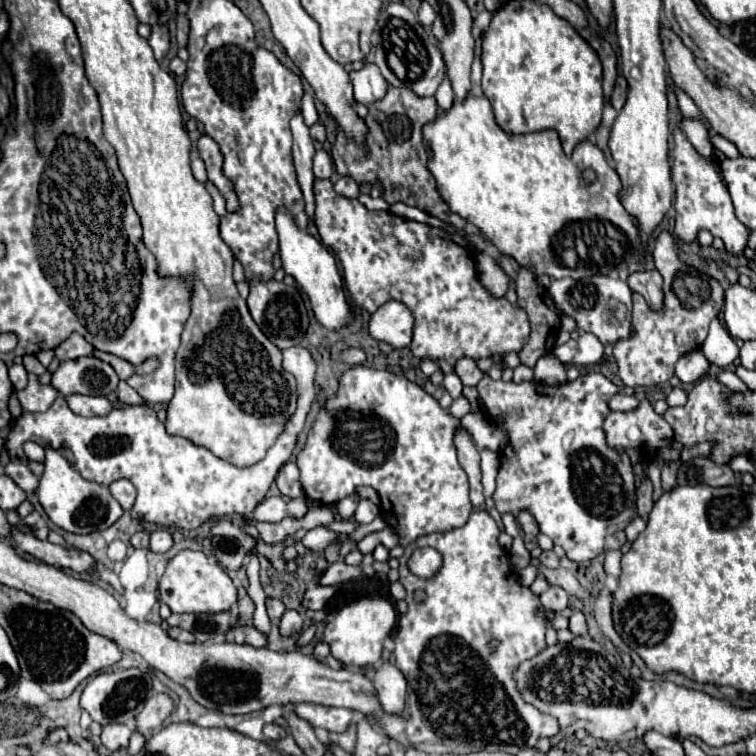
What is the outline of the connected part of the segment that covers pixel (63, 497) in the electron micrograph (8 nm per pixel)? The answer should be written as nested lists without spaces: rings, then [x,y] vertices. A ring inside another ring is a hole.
[[[46,449],[44,473],[40,477],[40,485],[36,493],[40,505],[44,507],[52,523],[64,531],[78,533],[78,535],[104,531],[106,527],[114,525],[118,517],[124,513],[120,503],[110,495],[110,489],[106,485],[82,479],[82,475],[78,475],[78,471],[54,449]]]

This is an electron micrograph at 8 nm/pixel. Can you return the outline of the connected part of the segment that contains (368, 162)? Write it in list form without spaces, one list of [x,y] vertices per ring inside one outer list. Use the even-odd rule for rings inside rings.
[[[390,87],[388,93],[384,95],[384,99],[372,103],[368,109],[370,109],[370,113],[364,121],[370,129],[368,139],[366,139],[366,147],[370,151],[370,157],[366,157],[364,149],[360,145],[356,145],[354,141],[350,141],[338,129],[336,143],[330,151],[334,165],[336,165],[336,171],[340,175],[352,177],[358,185],[360,183],[376,185],[380,181],[384,187],[382,197],[388,203],[402,201],[406,205],[414,205],[414,207],[426,211],[428,215],[438,217],[440,221],[452,223],[456,229],[464,229],[466,219],[452,213],[448,203],[440,197],[440,193],[436,189],[436,179],[434,179],[434,175],[430,175],[430,169],[428,169],[430,155],[422,143],[422,127],[426,123],[432,123],[436,119],[436,113],[438,113],[436,99],[434,97],[422,99],[406,87],[400,87],[400,89]],[[372,133],[374,133],[374,141],[372,141]]]

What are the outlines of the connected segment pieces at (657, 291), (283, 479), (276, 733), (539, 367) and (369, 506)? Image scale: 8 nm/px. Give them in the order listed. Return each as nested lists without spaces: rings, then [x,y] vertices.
[[[656,269],[630,273],[626,283],[632,291],[640,293],[650,307],[654,307],[654,309],[662,307],[662,297],[664,297],[664,293],[662,293],[662,275]]]
[[[288,461],[288,463],[280,469],[280,473],[278,473],[278,477],[276,477],[276,485],[278,485],[278,489],[280,489],[280,493],[282,493],[284,497],[290,497],[290,499],[294,499],[294,497],[304,497],[304,495],[302,495],[302,485],[300,485],[300,481],[298,481],[298,467],[296,467],[294,461]]]
[[[270,723],[270,725],[264,727],[264,735],[266,735],[266,739],[274,739],[274,741],[278,741],[278,739],[284,739],[284,737],[288,735],[288,731],[286,731],[284,727],[280,727],[280,725]]]
[[[546,353],[544,357],[538,359],[534,367],[534,379],[538,383],[564,383],[566,381],[564,365],[556,359],[554,353]]]
[[[362,499],[360,503],[358,503],[358,509],[356,509],[356,513],[354,513],[354,519],[358,521],[358,523],[370,523],[376,515],[378,515],[378,505],[376,503],[372,503],[370,499]]]

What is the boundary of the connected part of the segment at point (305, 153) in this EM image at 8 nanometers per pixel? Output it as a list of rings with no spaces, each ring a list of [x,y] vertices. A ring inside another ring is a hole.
[[[294,115],[290,121],[292,127],[292,135],[294,135],[294,145],[292,145],[292,155],[294,155],[294,167],[296,167],[296,175],[298,175],[298,185],[302,189],[304,195],[304,203],[306,203],[306,215],[310,219],[310,223],[314,223],[314,191],[312,191],[312,183],[314,183],[314,175],[312,175],[312,161],[314,161],[314,143],[308,135],[308,127],[302,121],[302,115]]]

